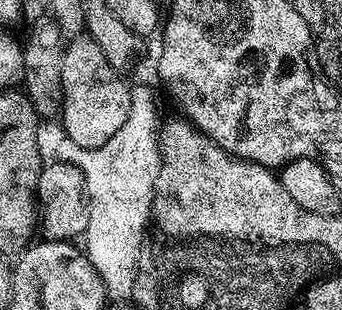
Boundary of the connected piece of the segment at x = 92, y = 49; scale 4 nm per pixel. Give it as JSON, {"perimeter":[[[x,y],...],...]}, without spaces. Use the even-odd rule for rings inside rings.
{"perimeter":[[[82,33],[66,49],[66,57],[62,57],[62,89],[64,90],[64,102],[62,104],[62,120],[64,119],[64,131],[67,142],[76,147],[94,149],[106,145],[122,124],[126,121],[126,113],[130,113],[130,97],[132,96],[129,84],[124,84],[124,79],[119,70],[106,61],[106,53],[98,49],[98,41],[94,41],[86,33]]]}

